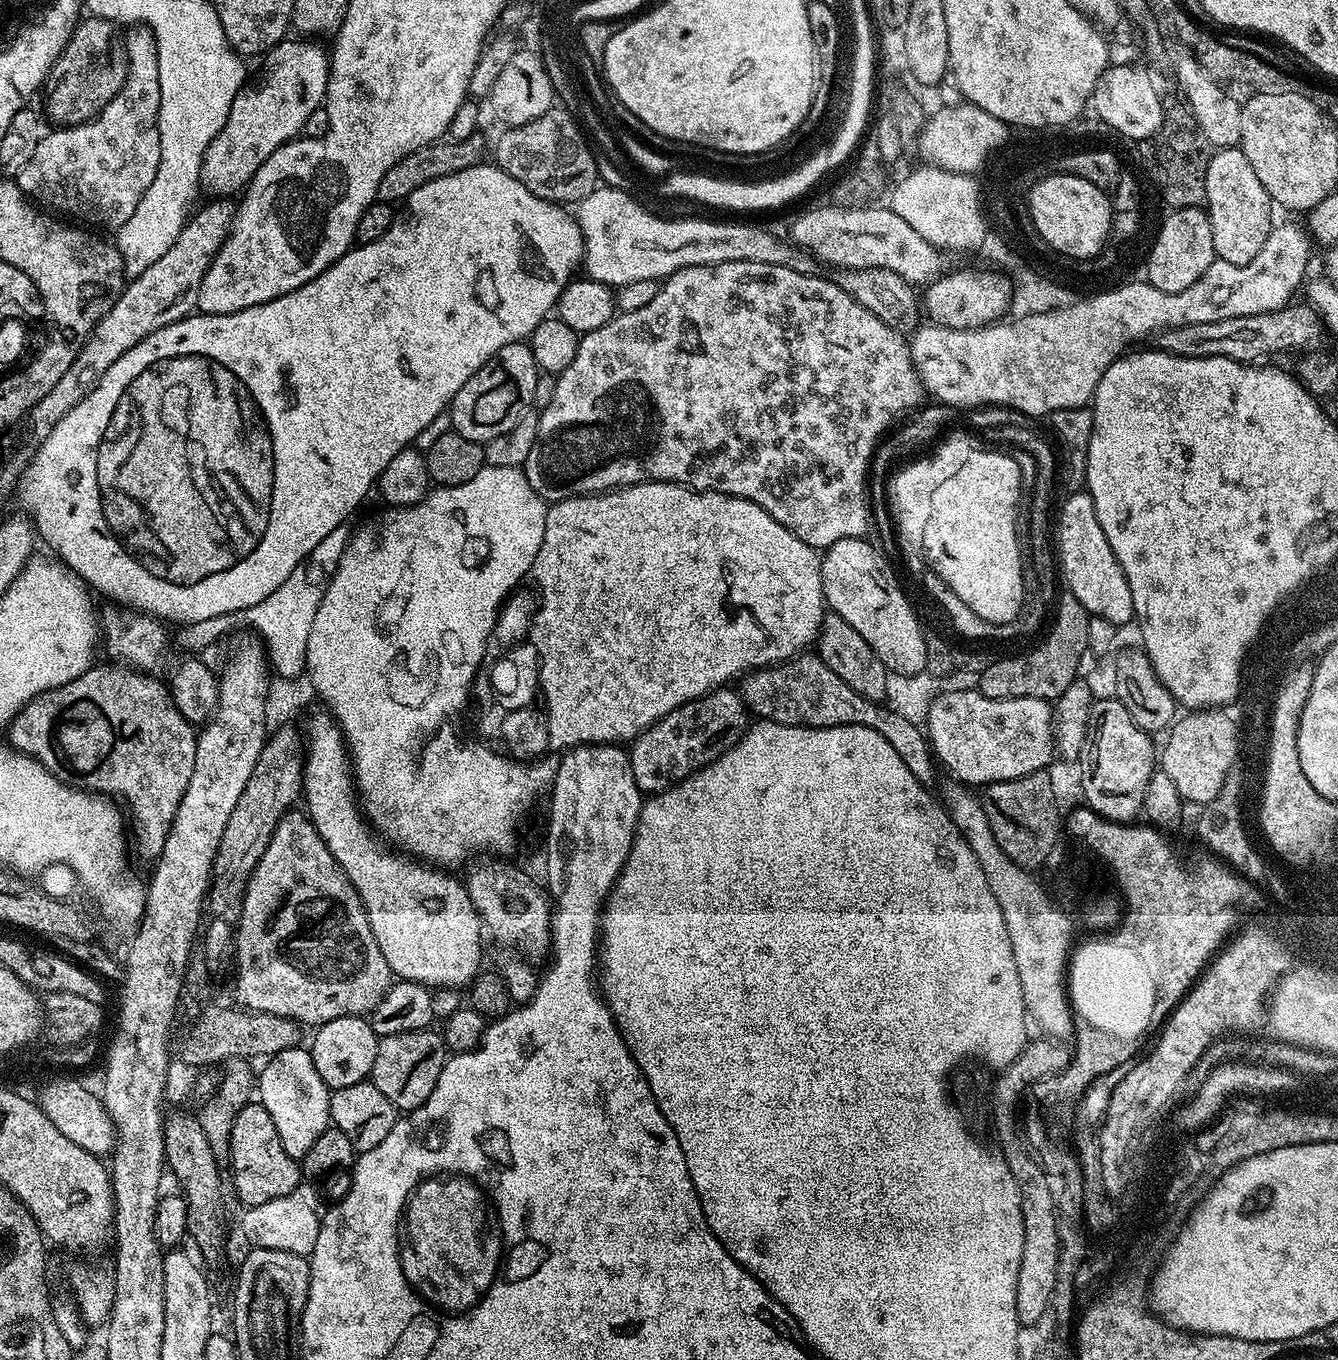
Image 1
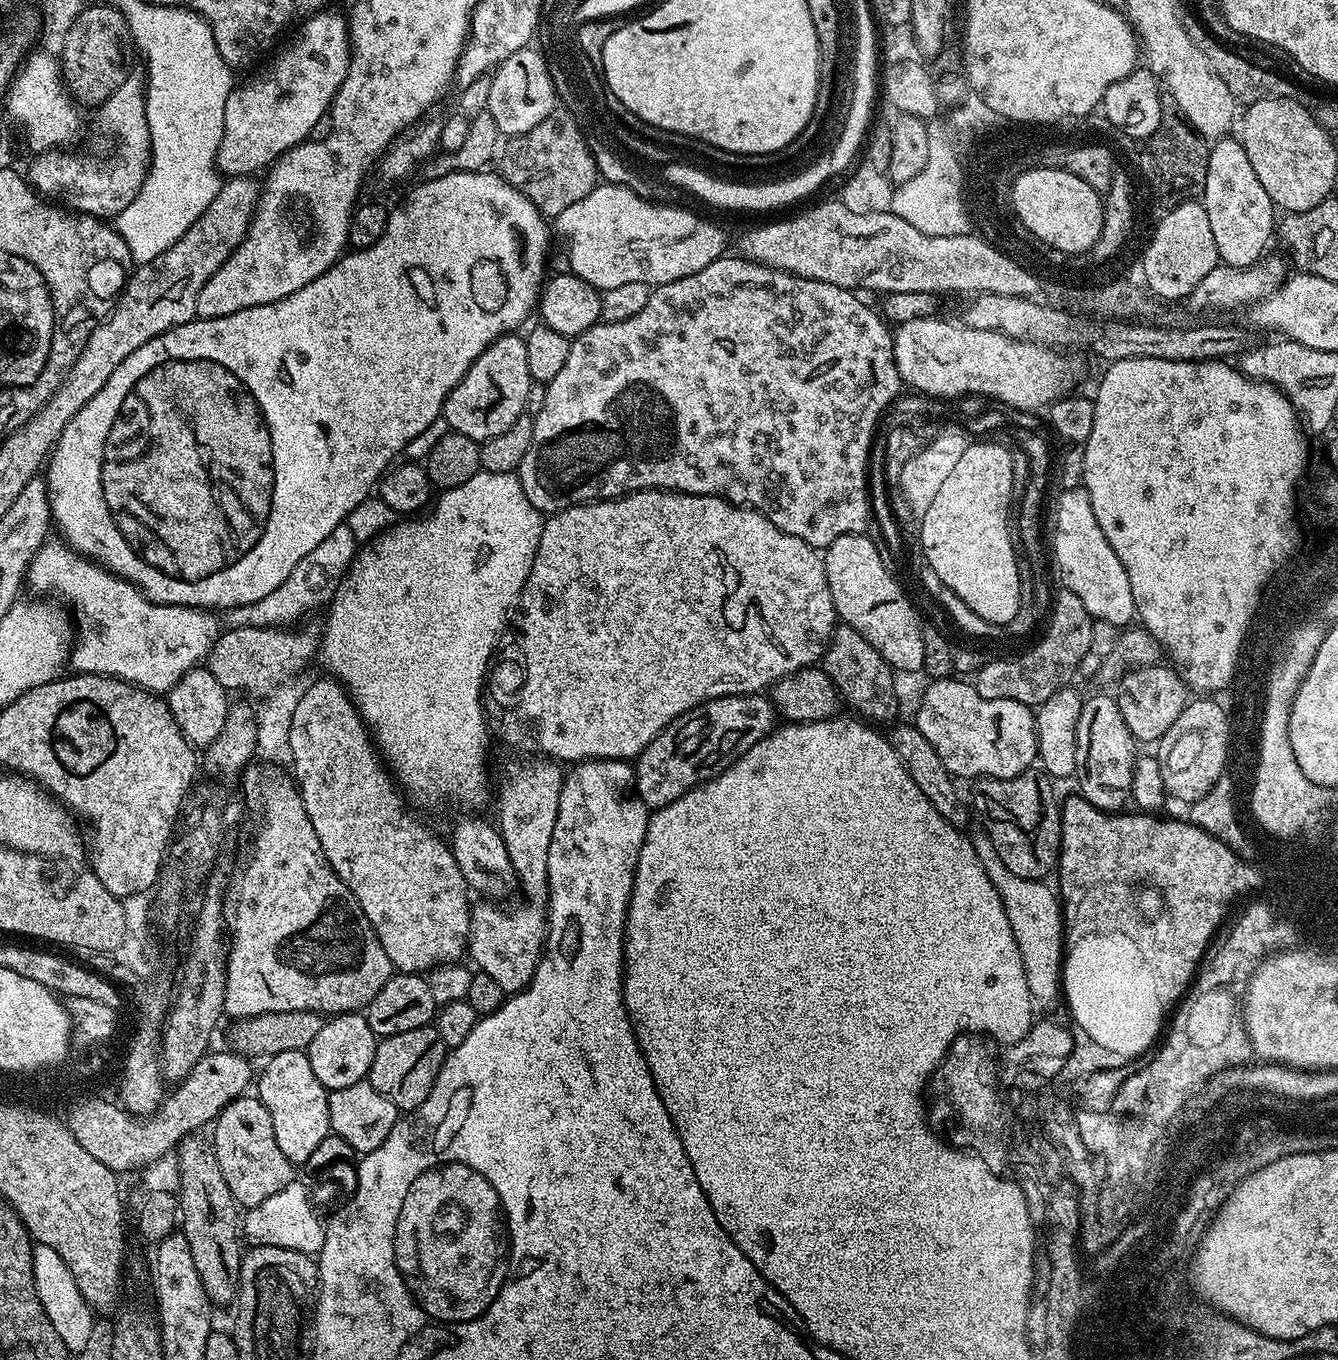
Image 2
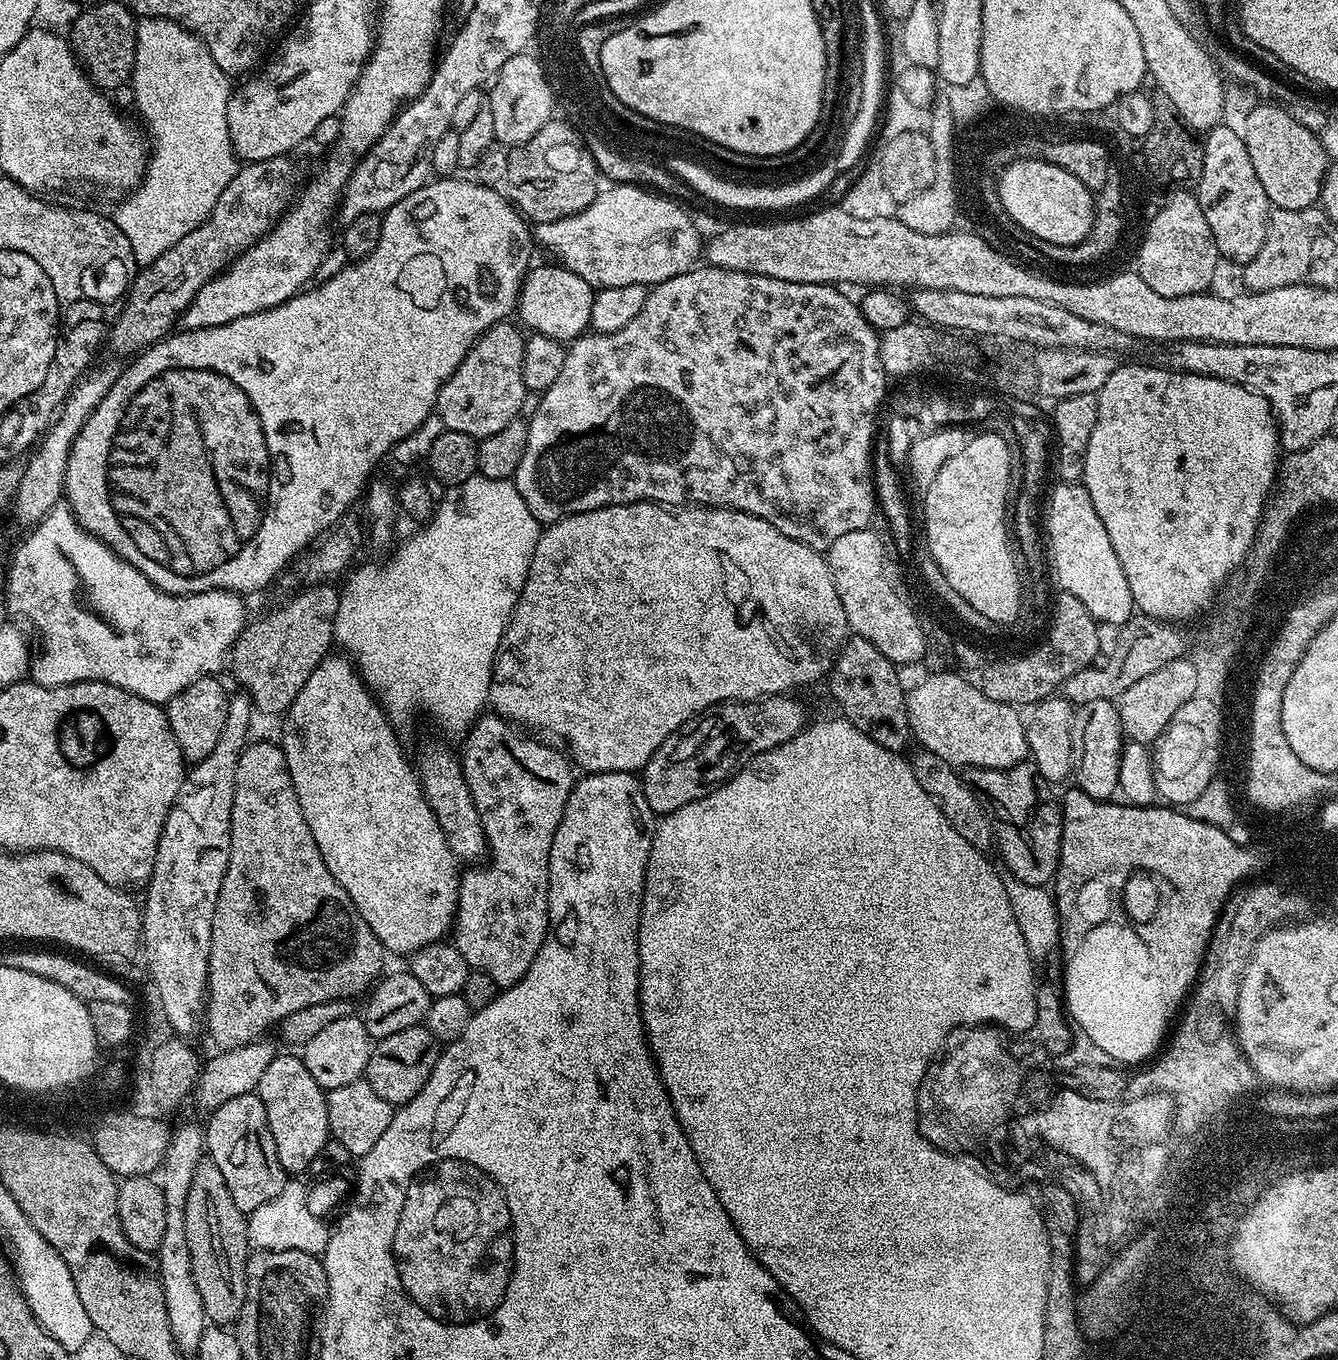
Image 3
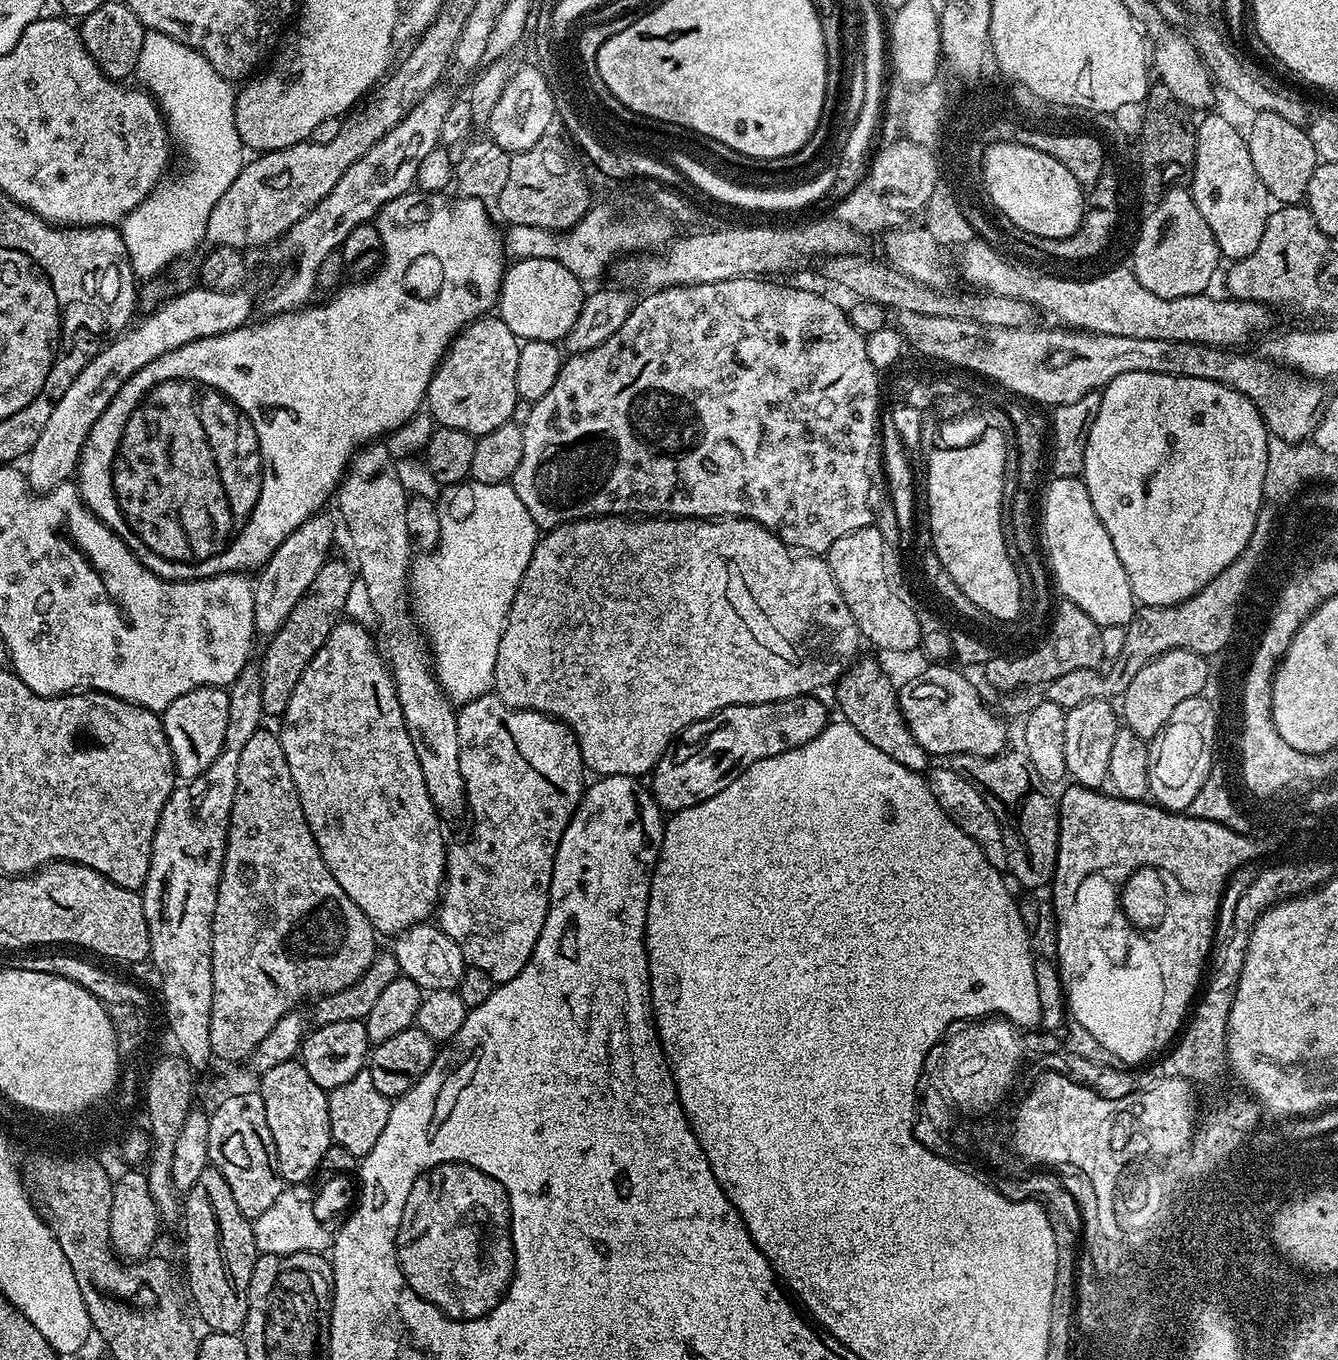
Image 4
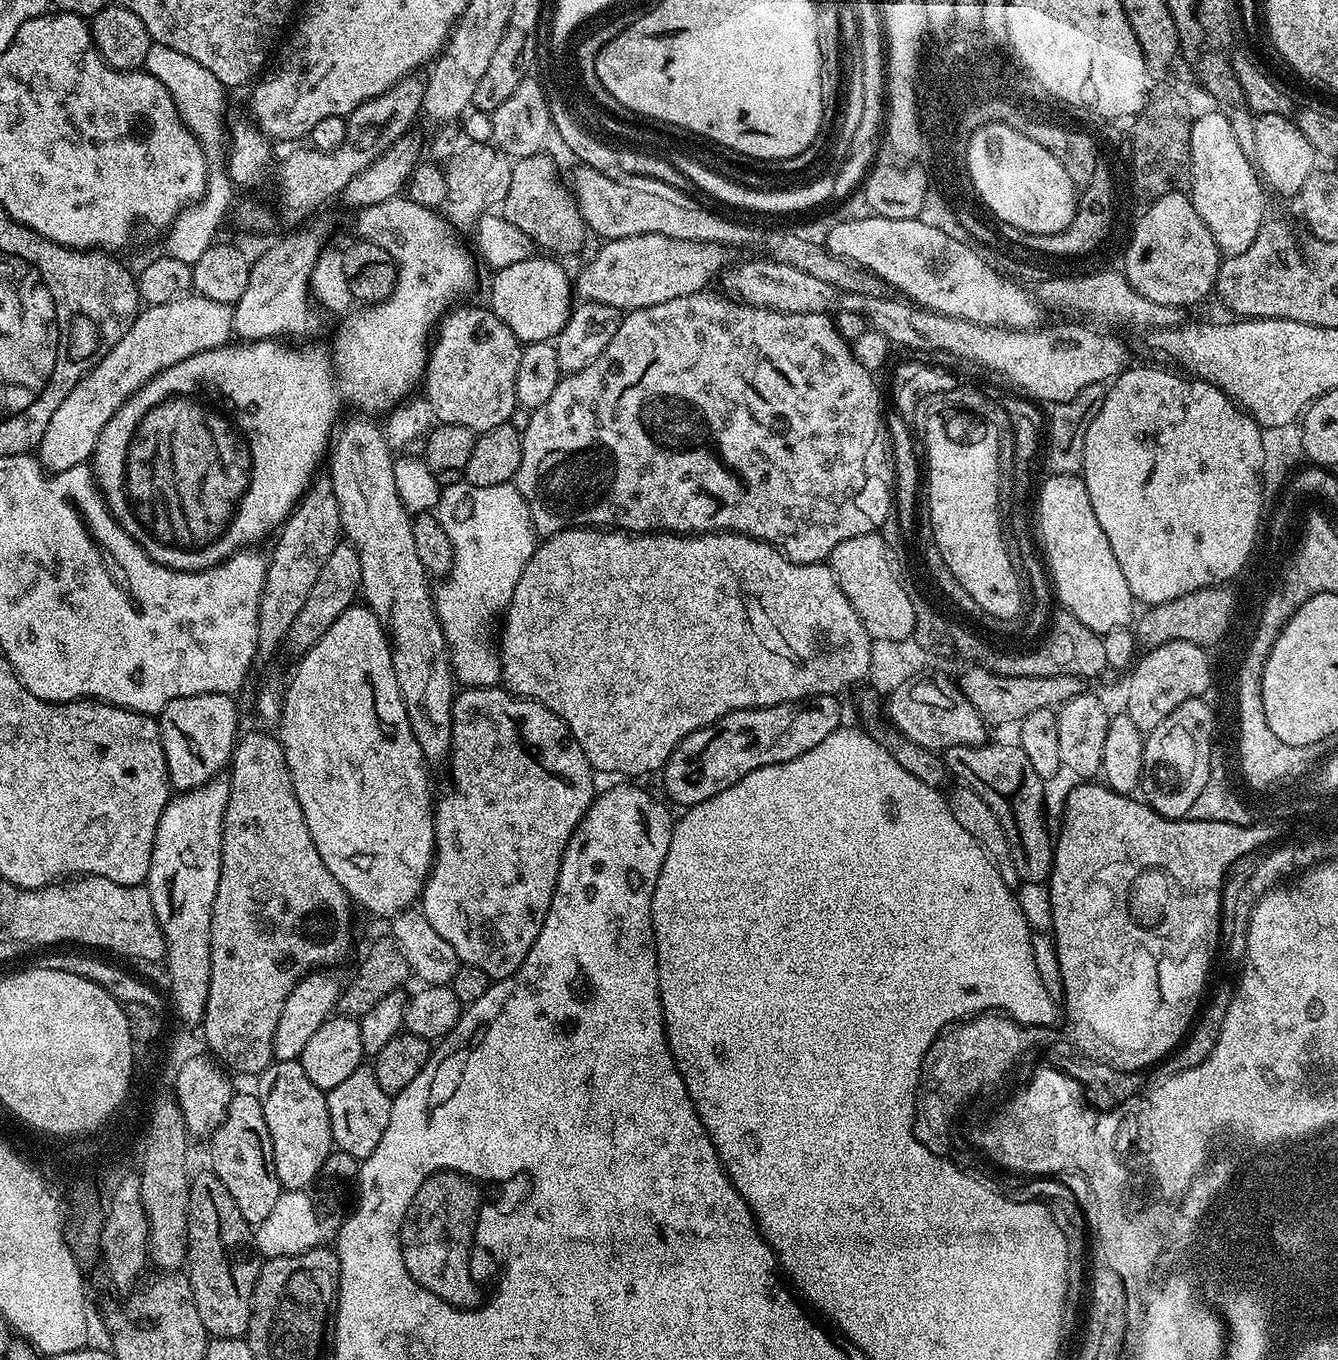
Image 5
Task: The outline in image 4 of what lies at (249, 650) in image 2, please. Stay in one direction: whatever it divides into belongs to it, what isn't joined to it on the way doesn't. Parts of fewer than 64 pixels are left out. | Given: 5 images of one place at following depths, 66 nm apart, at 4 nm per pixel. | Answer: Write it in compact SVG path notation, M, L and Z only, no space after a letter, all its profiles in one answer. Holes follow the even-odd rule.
M329 559L320 568L304 597L300 598L283 626L265 645L267 648L260 658L259 665L262 674L263 710L267 717L278 718L283 715L286 706L289 705L290 695L293 694L306 666L328 641L334 626L345 615L346 600L356 574L353 567L351 570L346 563L334 559Z

